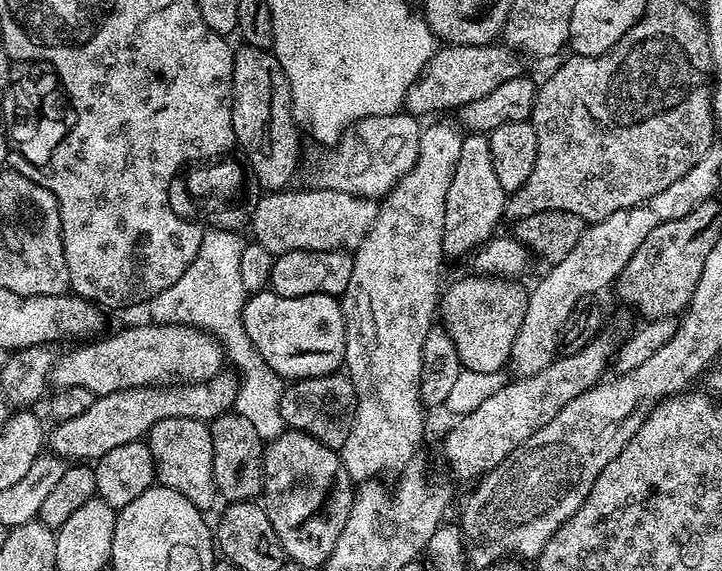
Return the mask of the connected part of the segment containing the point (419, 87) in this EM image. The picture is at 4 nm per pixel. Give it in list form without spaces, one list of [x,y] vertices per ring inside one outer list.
[[[504,42],[457,44],[445,49],[445,52],[444,49],[437,51],[408,93],[407,111],[417,118],[424,118],[427,112],[444,112],[447,108],[458,107],[459,104],[460,107],[466,106],[469,101],[498,90],[502,82],[510,82],[522,72],[521,53]]]

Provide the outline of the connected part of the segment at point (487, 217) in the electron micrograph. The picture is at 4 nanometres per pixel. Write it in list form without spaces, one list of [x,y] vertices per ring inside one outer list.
[[[470,134],[463,139],[460,161],[446,196],[446,218],[442,246],[445,257],[464,256],[475,253],[497,231],[500,216],[506,212],[506,193],[492,161],[489,137],[484,134]]]

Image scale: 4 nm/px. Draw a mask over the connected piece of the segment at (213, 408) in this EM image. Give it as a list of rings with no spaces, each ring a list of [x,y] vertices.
[[[221,370],[214,378],[203,380],[201,384],[131,388],[125,392],[98,396],[86,414],[59,421],[56,429],[47,433],[47,451],[64,462],[95,462],[110,454],[110,450],[126,446],[126,442],[144,440],[149,430],[162,422],[162,418],[214,421],[233,407],[239,394],[241,377],[235,371],[228,371]]]

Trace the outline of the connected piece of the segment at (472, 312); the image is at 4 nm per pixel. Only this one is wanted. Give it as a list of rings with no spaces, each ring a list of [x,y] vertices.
[[[471,274],[457,284],[447,285],[442,296],[443,327],[452,337],[456,353],[460,362],[472,374],[496,374],[496,371],[512,358],[512,347],[518,338],[518,330],[524,325],[524,315],[528,305],[528,292],[519,288],[519,283],[501,280],[499,278],[485,278],[479,274]]]

